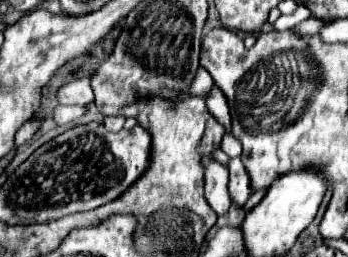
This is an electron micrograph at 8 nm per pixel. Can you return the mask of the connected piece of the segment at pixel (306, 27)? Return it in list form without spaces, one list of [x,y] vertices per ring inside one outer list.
[[[311,17],[311,19],[307,19],[307,21],[299,23],[299,25],[295,25],[291,31],[293,31],[293,33],[297,33],[297,35],[315,35],[315,33],[321,29],[321,25],[323,25],[323,23],[325,23],[325,21]]]

